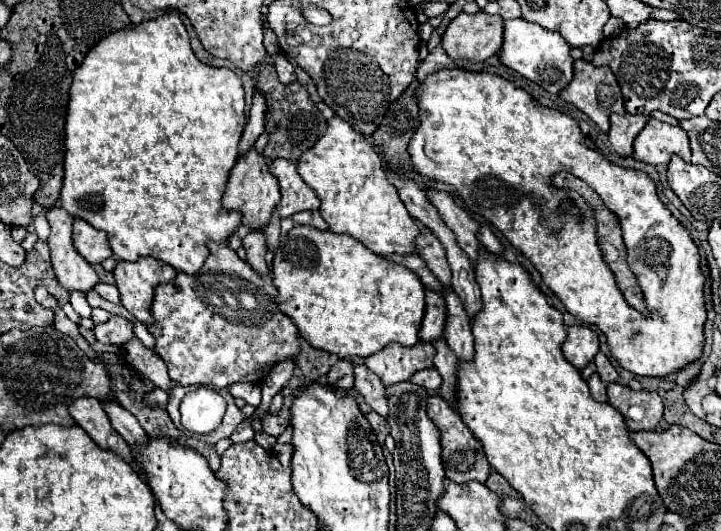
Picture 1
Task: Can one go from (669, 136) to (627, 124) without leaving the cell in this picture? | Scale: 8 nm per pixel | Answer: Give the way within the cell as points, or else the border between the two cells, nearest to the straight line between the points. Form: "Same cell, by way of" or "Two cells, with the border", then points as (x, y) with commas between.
Two cells, with the border (633, 156), (633, 143), (635, 142), (637, 135), (639, 135), (639, 133), (643, 130), (643, 127), (645, 127), (645, 125), (647, 124), (648, 116)

